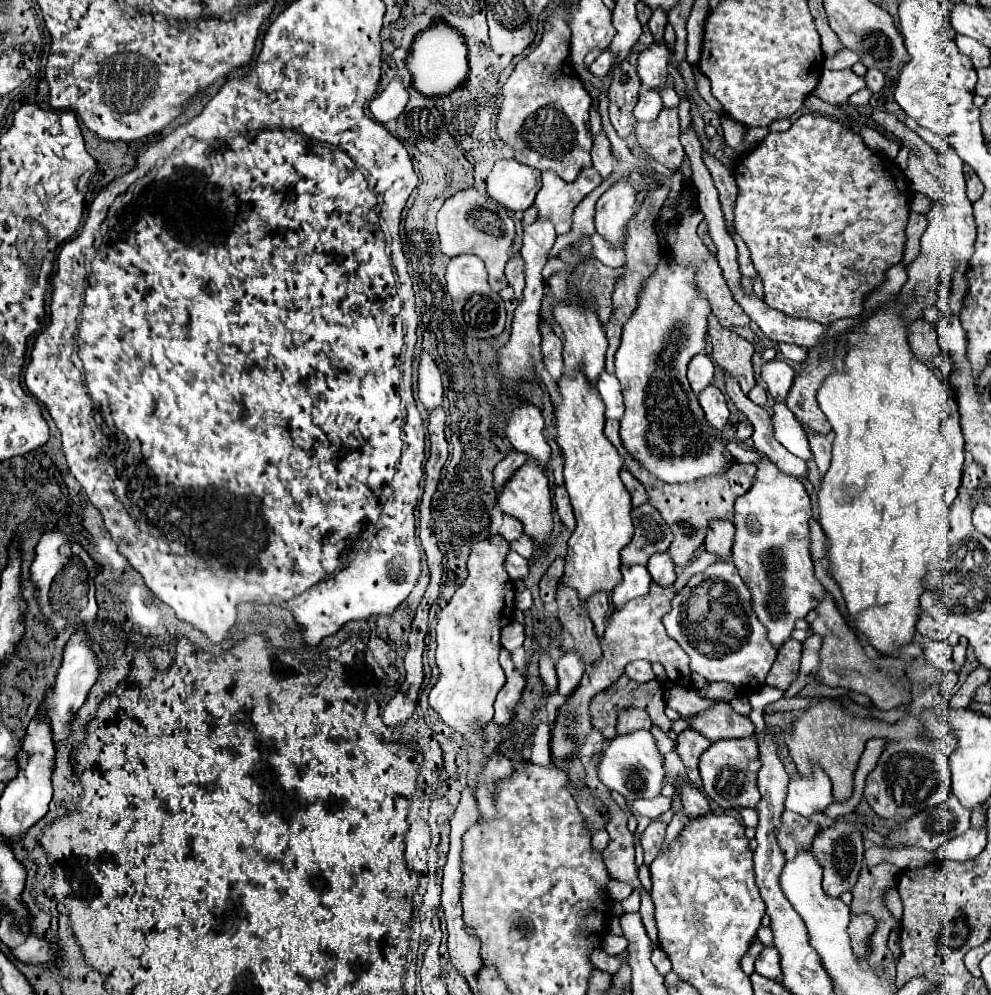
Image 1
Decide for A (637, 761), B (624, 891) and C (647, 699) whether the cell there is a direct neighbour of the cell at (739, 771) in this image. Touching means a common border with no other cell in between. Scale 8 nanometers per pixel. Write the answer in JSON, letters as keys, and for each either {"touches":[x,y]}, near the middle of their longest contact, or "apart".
{"A":"apart","B":"apart","C":"apart"}

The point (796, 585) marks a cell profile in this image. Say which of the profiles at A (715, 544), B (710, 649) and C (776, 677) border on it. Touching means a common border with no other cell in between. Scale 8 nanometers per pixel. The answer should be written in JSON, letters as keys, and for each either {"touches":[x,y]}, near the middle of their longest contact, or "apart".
{"A":{"touches":[733,540]},"B":{"touches":[751,604]},"C":{"touches":[783,642]}}

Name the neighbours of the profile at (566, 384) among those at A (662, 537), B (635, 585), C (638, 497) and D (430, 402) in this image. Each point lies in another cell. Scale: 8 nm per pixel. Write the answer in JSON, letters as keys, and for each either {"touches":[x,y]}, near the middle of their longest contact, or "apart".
{"A":{"touches":[630,539]},"B":{"touches":[619,579]},"C":{"touches":[626,487]},"D":"apart"}

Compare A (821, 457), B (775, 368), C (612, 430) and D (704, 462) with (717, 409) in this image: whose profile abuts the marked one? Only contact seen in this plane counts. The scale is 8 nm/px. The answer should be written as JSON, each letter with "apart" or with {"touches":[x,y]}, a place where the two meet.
{"A":"apart","B":"apart","C":"apart","D":{"touches":[704,417]}}

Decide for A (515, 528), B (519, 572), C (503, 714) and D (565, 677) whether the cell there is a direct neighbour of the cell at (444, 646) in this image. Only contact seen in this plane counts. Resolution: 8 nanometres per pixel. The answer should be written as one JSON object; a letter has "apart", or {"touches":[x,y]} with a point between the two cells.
{"A":{"touches":[503,538]},"B":{"touches":[505,568]},"C":{"touches":[502,685]},"D":"apart"}

